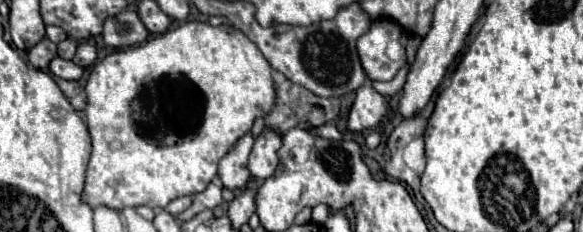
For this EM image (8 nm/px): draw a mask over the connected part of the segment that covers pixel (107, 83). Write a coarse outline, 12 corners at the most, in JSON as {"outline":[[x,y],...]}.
{"outline":[[186,22],[90,70],[82,202],[202,192],[272,68]]}

